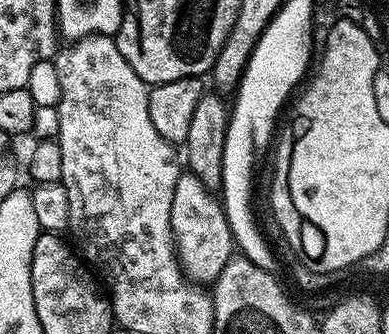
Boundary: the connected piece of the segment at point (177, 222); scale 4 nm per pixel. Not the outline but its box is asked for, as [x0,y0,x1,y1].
[171,172,235,284]

